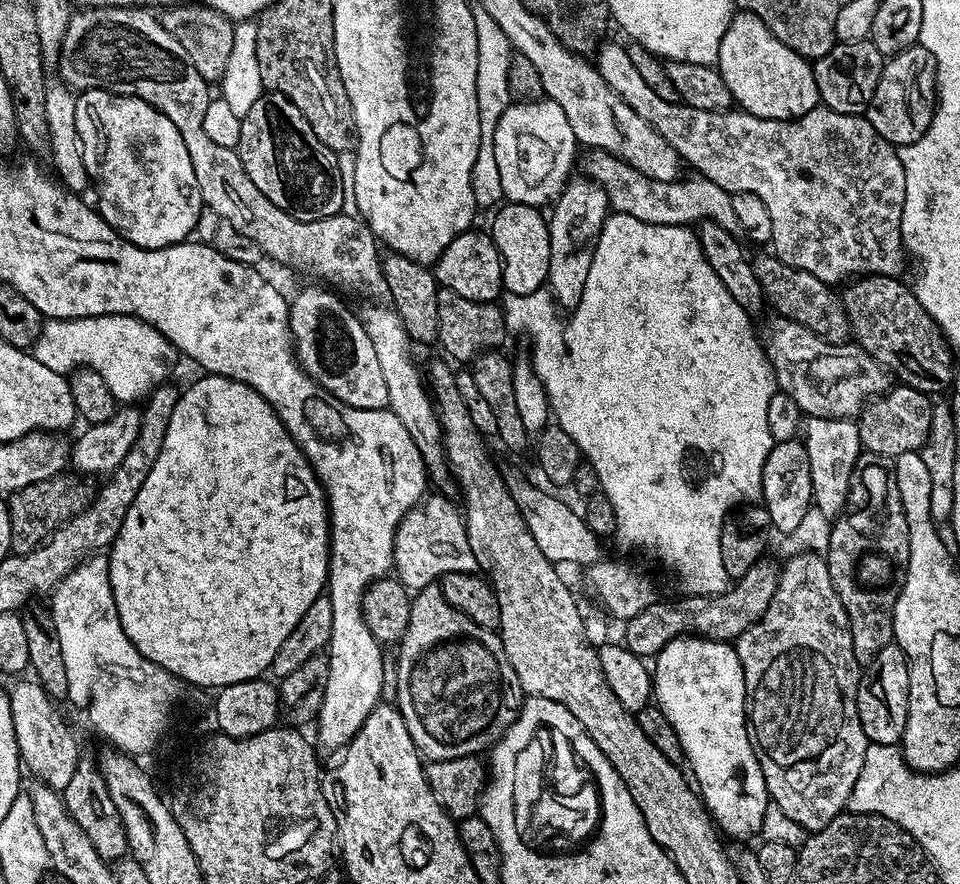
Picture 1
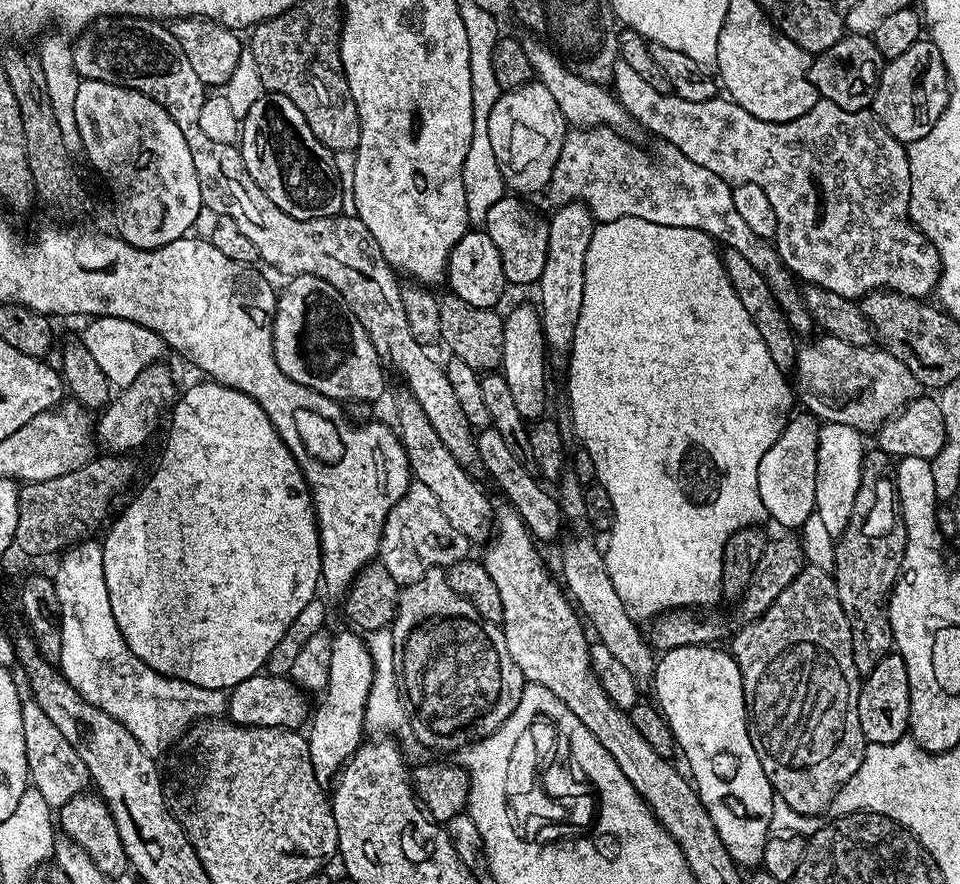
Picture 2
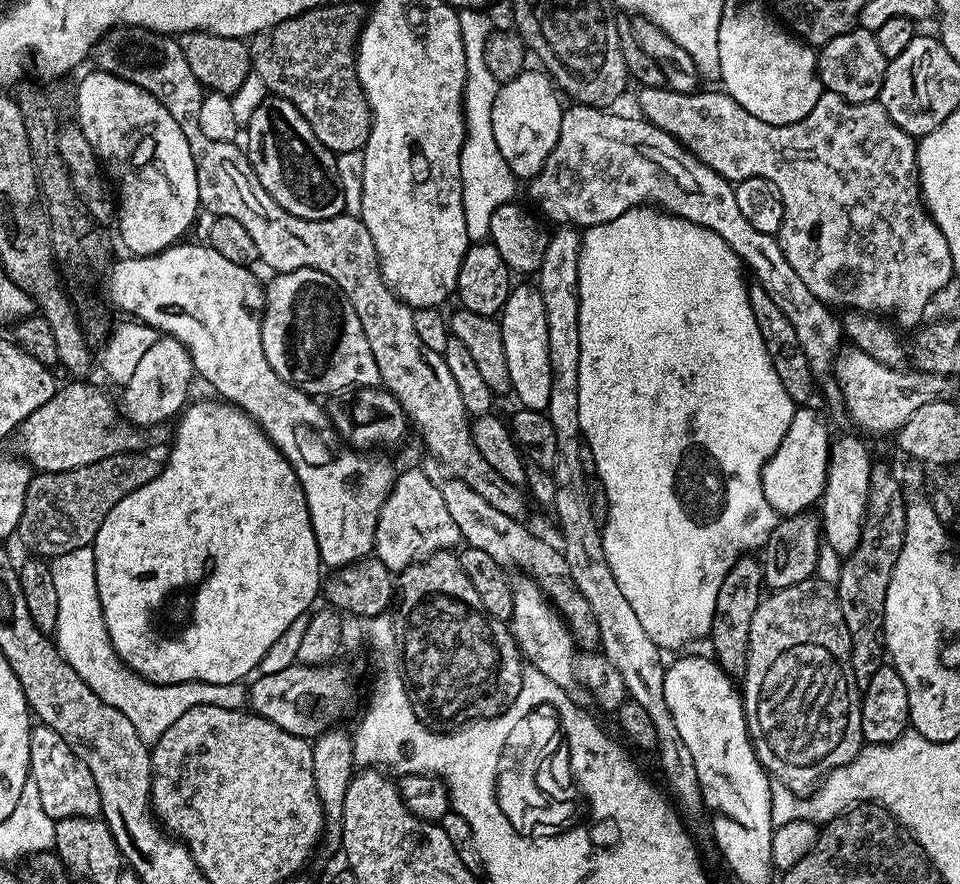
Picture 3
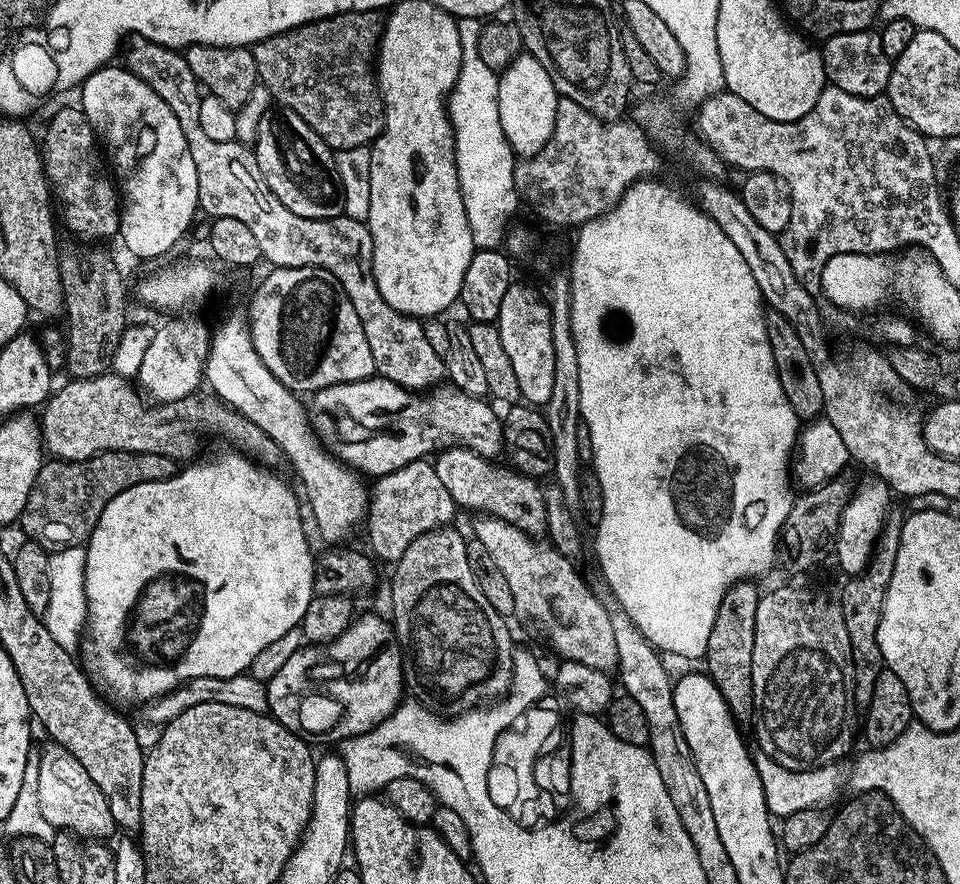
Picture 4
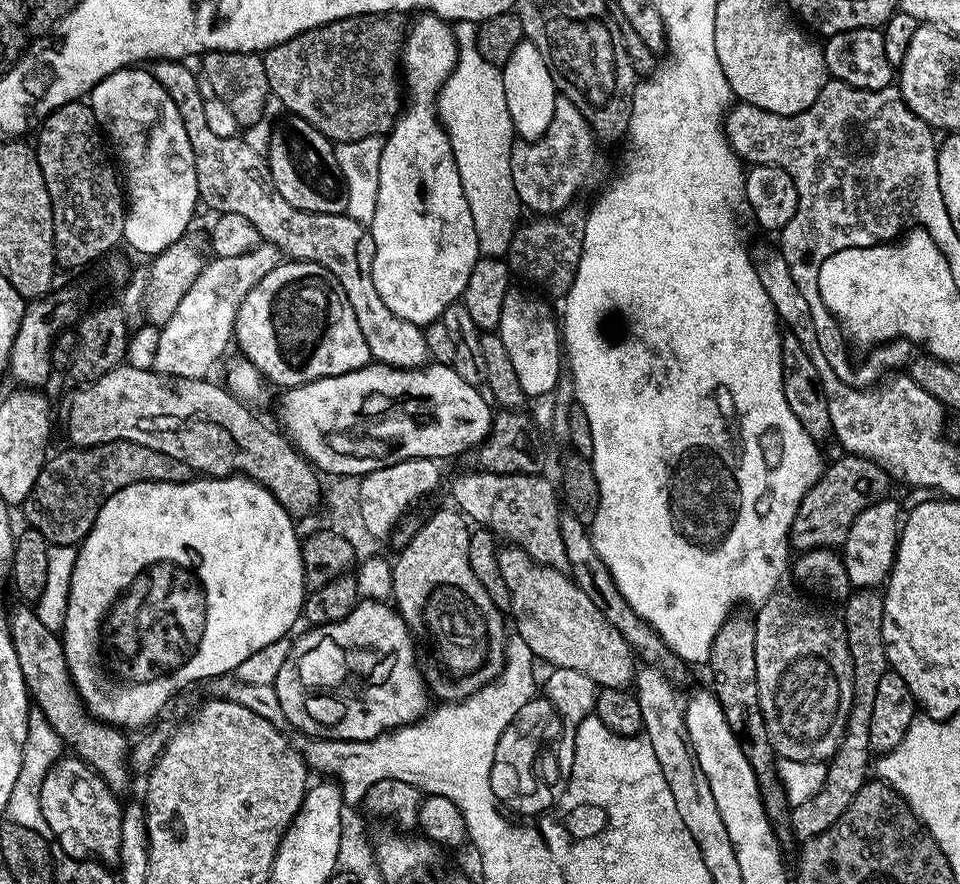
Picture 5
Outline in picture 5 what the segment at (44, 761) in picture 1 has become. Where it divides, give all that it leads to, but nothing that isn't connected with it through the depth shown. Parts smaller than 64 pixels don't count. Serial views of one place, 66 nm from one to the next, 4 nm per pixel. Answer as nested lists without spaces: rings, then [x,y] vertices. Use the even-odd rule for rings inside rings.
[[[72,754],[65,755],[53,764],[40,787],[42,818],[46,822],[46,826],[50,826],[58,848],[58,843],[60,843],[61,853],[64,856],[92,857],[101,862],[119,861],[120,839],[122,838],[122,804],[121,801],[116,800],[119,800],[117,793],[109,788],[107,782],[98,773],[93,772],[83,760]]]

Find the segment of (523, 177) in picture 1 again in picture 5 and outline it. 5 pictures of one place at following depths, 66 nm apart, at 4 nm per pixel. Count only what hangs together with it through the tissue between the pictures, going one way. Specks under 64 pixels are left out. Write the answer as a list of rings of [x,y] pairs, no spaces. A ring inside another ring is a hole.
[[[526,38],[521,40],[518,46],[514,46],[514,54],[510,54],[510,58],[502,66],[502,71],[502,86],[506,90],[506,110],[510,110],[515,135],[524,142],[541,140],[550,126],[550,118],[554,118],[554,106],[558,95],[552,68],[546,62],[546,58],[542,58],[542,50],[538,50],[538,46],[534,46],[534,42]]]

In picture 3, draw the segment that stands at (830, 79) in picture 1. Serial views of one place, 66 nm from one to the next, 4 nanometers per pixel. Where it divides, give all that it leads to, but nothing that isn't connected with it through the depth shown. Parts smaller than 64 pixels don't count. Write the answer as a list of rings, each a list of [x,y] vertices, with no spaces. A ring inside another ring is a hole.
[[[853,26],[850,31],[838,34],[838,38],[830,38],[830,42],[819,45],[816,73],[823,91],[838,94],[852,104],[871,104],[882,90],[888,61],[878,46],[875,32]]]

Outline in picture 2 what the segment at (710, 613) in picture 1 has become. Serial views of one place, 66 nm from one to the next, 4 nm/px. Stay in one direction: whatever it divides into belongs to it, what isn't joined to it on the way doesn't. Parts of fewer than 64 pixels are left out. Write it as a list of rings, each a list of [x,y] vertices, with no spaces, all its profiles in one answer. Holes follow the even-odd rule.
[[[792,534],[780,535],[784,536],[778,537],[777,540],[769,539],[765,543],[762,558],[758,558],[758,562],[754,566],[750,586],[746,586],[740,599],[735,601],[733,608],[736,609],[729,614],[728,620],[724,616],[708,616],[704,620],[703,614],[700,613],[703,611],[699,607],[672,608],[668,612],[660,612],[657,616],[652,617],[646,628],[648,645],[660,654],[687,644],[712,646],[717,642],[727,641],[745,624],[753,624],[776,601],[778,594],[782,594],[782,590],[786,590],[786,586],[790,586],[790,582],[794,582],[794,578],[806,567],[801,541]]]

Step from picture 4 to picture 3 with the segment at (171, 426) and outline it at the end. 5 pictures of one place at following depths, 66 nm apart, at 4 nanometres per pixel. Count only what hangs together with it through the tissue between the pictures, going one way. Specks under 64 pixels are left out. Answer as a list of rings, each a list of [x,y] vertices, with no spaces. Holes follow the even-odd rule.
[[[88,382],[72,383],[76,384],[57,387],[50,402],[42,402],[42,406],[25,418],[14,433],[15,451],[37,473],[69,472],[119,452],[135,452],[145,447],[145,433],[121,419],[114,400],[102,389],[84,384]]]

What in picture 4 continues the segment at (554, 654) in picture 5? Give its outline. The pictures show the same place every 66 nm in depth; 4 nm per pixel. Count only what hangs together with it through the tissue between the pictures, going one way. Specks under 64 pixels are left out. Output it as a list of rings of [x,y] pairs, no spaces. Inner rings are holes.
[[[483,514],[475,519],[474,538],[486,546],[490,558],[494,558],[498,570],[506,577],[514,593],[516,612],[543,628],[563,661],[579,662],[594,670],[613,673],[617,669],[618,646],[615,645],[611,611],[580,576],[577,565],[552,545],[526,535],[518,526],[510,526],[510,522]]]

